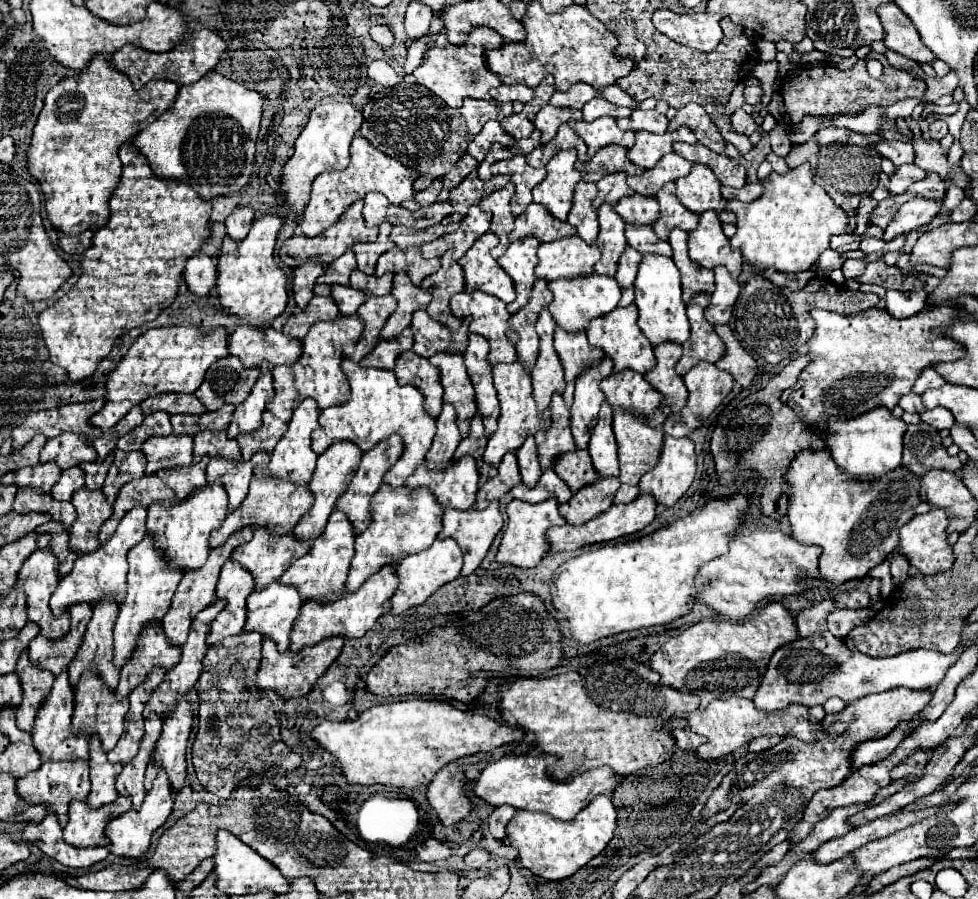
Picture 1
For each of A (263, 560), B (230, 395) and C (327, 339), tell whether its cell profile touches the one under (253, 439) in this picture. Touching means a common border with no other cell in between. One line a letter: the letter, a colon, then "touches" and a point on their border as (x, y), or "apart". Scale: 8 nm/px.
A: apart
B: apart
C: touches (276, 416)

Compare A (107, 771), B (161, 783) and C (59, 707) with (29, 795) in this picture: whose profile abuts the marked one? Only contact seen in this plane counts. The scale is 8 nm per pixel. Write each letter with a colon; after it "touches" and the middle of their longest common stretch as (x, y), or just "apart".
A: touches (89, 780)
B: apart
C: touches (65, 760)

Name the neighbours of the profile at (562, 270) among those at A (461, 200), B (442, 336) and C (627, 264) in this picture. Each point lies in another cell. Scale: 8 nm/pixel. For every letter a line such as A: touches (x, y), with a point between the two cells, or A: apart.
A: apart
B: apart
C: apart

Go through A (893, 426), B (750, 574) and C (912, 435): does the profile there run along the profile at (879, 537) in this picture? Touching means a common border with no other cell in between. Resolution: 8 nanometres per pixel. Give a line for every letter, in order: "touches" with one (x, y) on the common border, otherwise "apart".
A: touches (857, 478)
B: touches (818, 557)
C: touches (911, 470)

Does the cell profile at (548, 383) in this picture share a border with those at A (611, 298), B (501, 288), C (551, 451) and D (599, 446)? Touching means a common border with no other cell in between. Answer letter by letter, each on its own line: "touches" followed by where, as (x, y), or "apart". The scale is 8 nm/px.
A: touches (552, 316)
B: apart
C: touches (551, 399)
D: apart

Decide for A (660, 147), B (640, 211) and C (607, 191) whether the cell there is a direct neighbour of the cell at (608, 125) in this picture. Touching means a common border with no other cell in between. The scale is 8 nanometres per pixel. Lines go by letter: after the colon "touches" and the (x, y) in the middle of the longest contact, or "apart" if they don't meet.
A: touches (634, 141)
B: apart
C: apart

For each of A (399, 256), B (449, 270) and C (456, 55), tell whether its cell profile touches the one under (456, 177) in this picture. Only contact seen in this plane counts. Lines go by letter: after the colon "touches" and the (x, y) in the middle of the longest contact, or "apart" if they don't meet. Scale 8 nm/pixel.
A: apart
B: apart
C: apart

